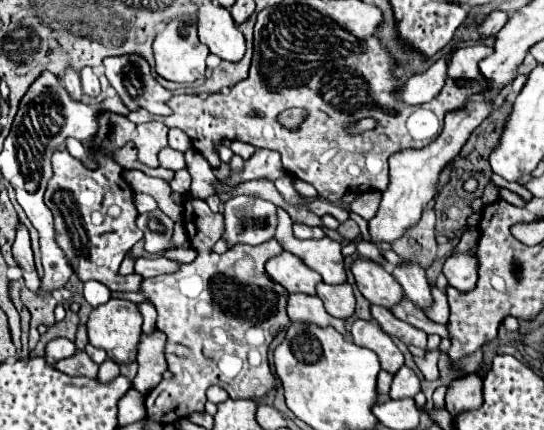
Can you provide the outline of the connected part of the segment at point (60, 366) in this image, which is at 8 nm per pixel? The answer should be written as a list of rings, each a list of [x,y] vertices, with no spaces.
[[[77,351],[73,357],[57,361],[55,369],[57,369],[57,371],[63,371],[63,373],[67,373],[67,375],[71,375],[71,377],[75,377],[75,375],[77,375],[77,367],[81,367],[81,359],[89,359],[89,355],[87,355],[85,351]]]

